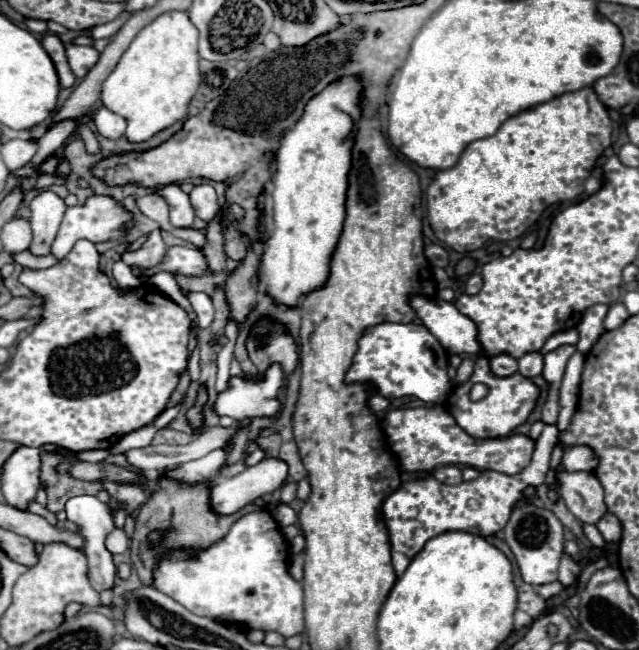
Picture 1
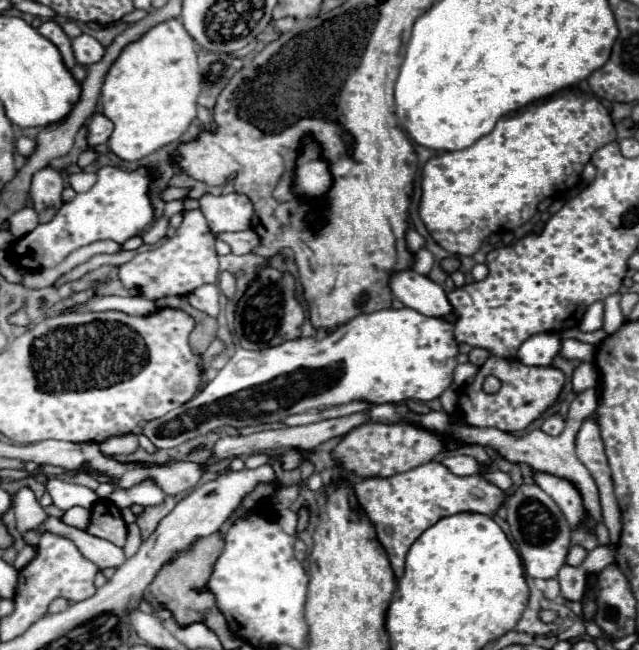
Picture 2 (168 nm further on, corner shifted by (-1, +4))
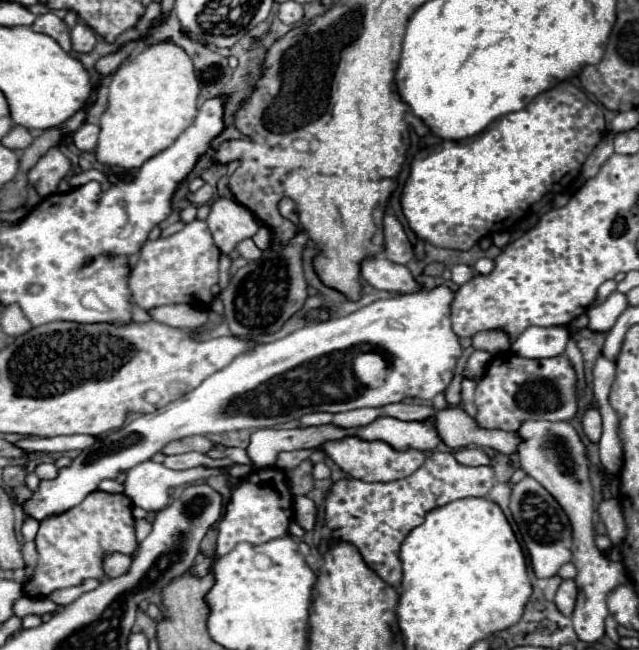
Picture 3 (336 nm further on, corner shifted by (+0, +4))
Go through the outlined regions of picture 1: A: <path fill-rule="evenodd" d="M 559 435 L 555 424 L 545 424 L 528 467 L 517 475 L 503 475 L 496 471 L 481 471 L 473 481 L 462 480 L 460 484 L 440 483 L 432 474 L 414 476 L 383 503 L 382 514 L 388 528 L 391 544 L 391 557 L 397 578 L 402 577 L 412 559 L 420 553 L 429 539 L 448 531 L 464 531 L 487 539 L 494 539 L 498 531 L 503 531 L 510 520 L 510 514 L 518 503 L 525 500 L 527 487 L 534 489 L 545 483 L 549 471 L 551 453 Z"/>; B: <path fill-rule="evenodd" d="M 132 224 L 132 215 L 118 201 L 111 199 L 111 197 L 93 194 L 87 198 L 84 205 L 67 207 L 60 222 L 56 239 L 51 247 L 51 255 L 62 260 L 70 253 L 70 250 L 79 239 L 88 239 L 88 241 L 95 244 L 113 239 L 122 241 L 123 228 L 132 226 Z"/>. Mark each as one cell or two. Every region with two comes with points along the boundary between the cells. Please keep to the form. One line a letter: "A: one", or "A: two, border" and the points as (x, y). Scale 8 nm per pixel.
A: one
B: one

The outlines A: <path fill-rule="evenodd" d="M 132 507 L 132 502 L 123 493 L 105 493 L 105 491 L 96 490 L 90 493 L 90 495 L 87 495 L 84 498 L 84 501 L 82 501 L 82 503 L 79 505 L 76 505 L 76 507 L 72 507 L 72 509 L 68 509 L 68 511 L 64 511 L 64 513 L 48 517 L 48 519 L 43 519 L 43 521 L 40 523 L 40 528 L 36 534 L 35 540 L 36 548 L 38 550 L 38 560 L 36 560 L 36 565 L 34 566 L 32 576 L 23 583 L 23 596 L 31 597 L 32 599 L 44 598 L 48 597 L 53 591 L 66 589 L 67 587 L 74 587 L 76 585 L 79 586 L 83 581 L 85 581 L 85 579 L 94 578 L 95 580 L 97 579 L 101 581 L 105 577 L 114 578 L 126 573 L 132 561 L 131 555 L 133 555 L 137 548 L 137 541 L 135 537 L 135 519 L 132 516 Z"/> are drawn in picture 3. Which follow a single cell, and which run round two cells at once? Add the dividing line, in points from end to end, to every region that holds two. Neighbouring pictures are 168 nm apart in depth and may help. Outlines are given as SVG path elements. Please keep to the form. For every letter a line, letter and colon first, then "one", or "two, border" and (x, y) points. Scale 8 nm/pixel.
A: two, border (130, 556), (121, 551), (110, 551), (102, 559), (102, 570), (106, 576)

